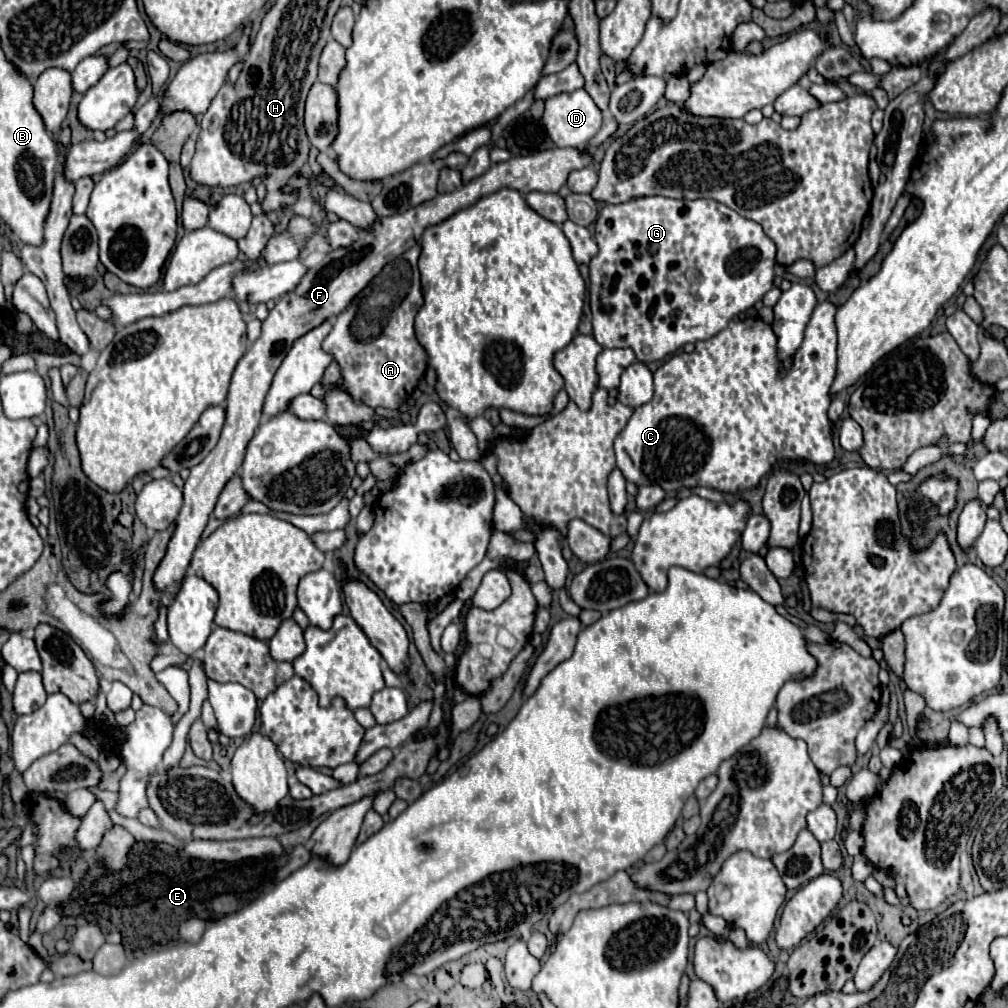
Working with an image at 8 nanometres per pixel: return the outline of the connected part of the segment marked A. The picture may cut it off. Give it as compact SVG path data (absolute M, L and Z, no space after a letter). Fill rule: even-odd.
M414 245L402 257L388 263L380 275L336 317L324 349L334 355L342 367L344 389L370 407L398 411L408 395L416 389L428 369L428 355L414 331L414 317L424 305L420 273L420 245Z

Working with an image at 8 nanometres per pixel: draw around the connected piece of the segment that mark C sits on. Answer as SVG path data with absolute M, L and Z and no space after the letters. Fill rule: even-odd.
M830 301L818 303L810 323L806 325L804 341L794 355L794 363L788 371L788 375L780 377L778 373L778 359L776 359L776 337L772 335L772 329L768 323L764 323L760 317L746 317L746 319L732 319L718 335L706 341L698 341L696 349L692 353L680 353L670 357L664 365L658 367L654 373L654 397L652 401L640 405L634 409L634 415L630 417L624 431L614 441L616 451L616 467L624 473L624 477L636 485L660 485L666 493L680 491L684 487L696 487L704 485L710 489L716 489L720 493L742 493L746 489L752 489L760 483L760 479L772 471L778 463L816 463L816 465L828 465L834 459L834 445L832 445L832 433L830 433L830 421L828 421L828 407L830 407L830 385L836 377L836 343L838 343L838 331L834 325L834 315L838 307Z

